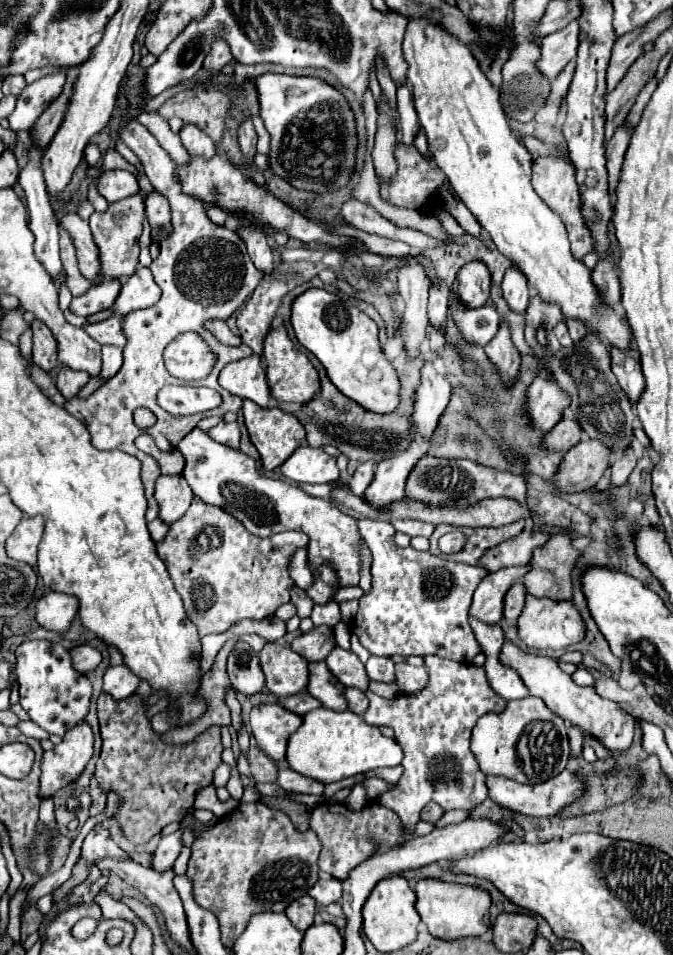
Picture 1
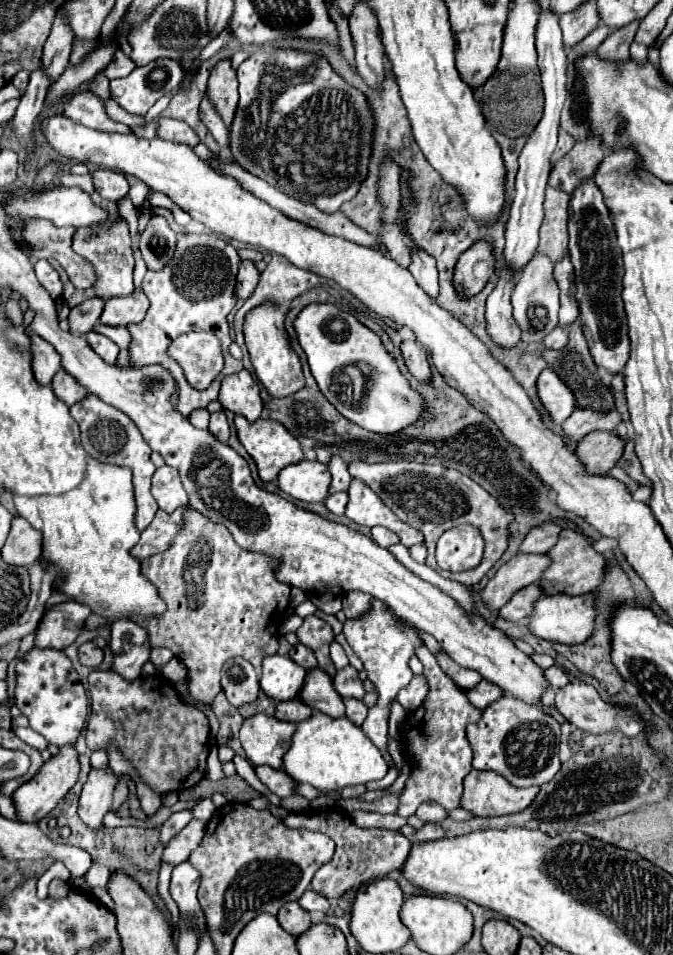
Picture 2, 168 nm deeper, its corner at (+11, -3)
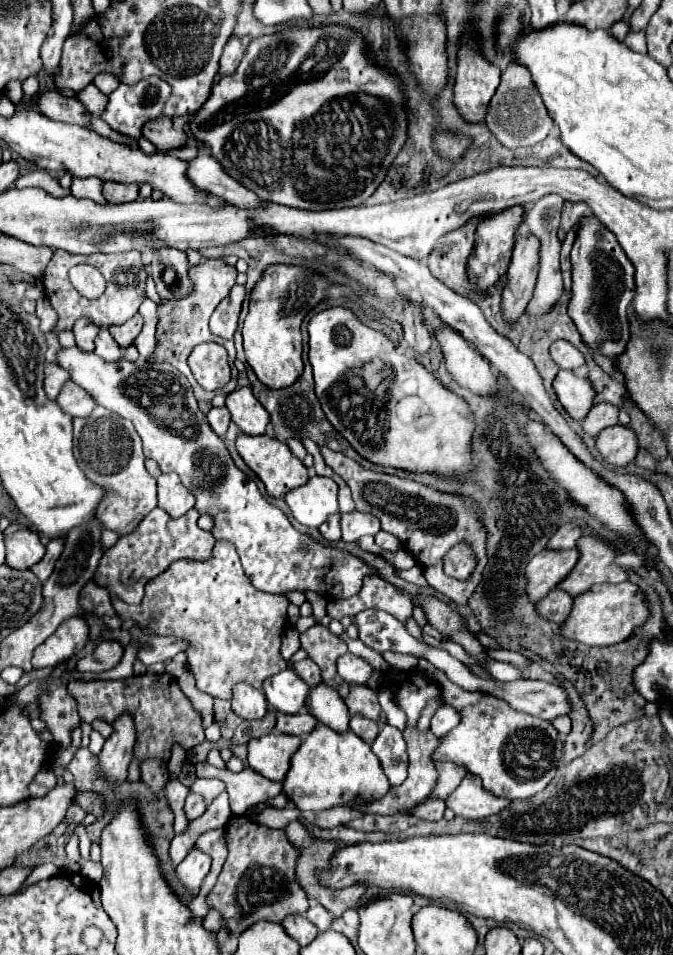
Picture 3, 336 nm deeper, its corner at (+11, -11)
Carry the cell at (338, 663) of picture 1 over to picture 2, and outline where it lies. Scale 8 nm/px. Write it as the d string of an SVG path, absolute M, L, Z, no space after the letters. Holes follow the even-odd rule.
M344 667L336 673L334 677L334 687L336 691L342 695L342 697L352 697L352 699L360 699L366 695L366 689L364 689L364 683L360 681L358 677L358 671L354 667Z

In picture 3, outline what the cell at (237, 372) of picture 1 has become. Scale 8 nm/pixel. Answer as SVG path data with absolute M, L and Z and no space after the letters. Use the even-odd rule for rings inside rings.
M242 387L226 395L226 409L232 415L232 421L246 435L262 435L270 417L260 401L252 395L250 387Z

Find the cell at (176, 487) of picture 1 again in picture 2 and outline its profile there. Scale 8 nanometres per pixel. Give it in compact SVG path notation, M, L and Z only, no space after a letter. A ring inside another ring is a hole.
M168 465L156 469L156 473L152 477L152 495L158 501L160 509L164 509L166 513L172 513L178 507L188 503L186 491L180 483L176 469L168 467Z

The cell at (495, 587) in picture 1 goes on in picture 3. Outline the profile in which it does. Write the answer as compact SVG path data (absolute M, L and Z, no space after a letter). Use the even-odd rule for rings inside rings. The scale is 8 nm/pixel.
M542 549L528 561L524 569L526 597L530 601L538 601L540 597L544 597L544 593L548 593L548 589L554 589L572 571L574 565L576 565L576 549L568 551Z

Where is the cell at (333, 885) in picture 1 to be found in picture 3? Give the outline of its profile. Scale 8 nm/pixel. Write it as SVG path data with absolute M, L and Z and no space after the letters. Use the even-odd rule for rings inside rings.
M316 901L310 903L310 909L306 911L306 917L308 917L320 931L326 931L326 929L330 927L330 923L334 921L332 913L328 913L328 911L326 911L320 903L316 903Z

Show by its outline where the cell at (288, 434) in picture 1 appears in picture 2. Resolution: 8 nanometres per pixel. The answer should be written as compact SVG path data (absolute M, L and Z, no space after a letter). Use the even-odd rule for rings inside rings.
M236 415L234 425L236 425L236 431L238 431L240 443L244 445L244 449L248 451L248 455L256 461L258 475L260 475L260 479L262 479L264 483L276 481L280 469L284 469L286 465L292 465L292 463L298 463L300 459L304 459L302 447L300 447L300 443L296 441L296 437L292 437L292 435L284 429L284 425L280 425L278 421L258 419L258 421L250 423L250 421L246 421L242 415Z

